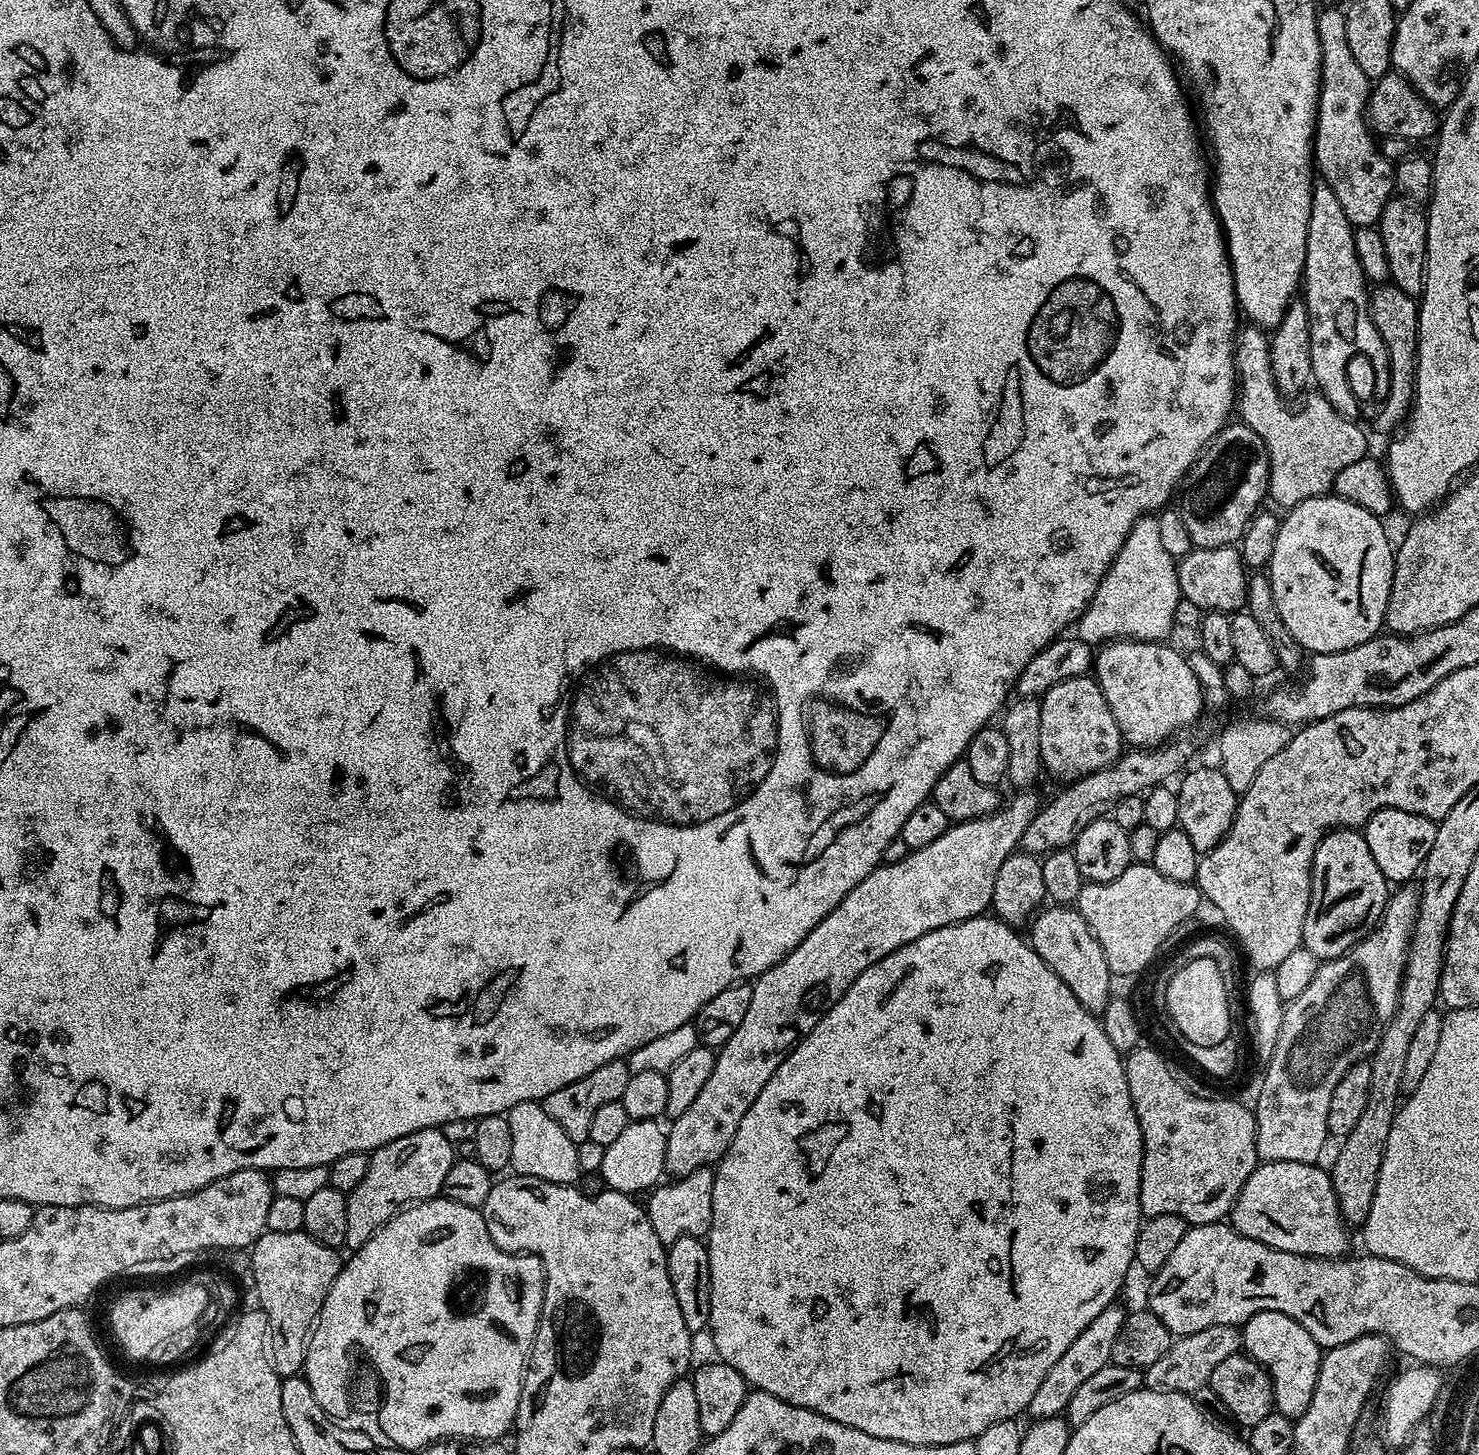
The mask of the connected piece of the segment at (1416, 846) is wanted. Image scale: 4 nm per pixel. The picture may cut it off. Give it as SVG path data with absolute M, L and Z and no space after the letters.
M1383 808L1366 821L1362 831L1378 870L1382 870L1382 874L1393 885L1404 886L1411 881L1408 879L1412 875L1415 877L1423 869L1430 846L1434 846L1436 825L1437 821L1426 818L1420 812Z

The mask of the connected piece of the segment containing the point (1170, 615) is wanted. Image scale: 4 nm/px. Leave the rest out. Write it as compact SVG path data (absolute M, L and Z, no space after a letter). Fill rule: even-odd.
M1152 514L1141 516L1130 530L1126 542L1122 542L1122 550L1118 550L1114 562L1108 567L1107 574L1100 579L1100 585L1094 598L1086 606L1086 610L1081 614L1079 620L1076 621L1075 635L1082 642L1093 646L1100 646L1114 640L1167 641L1168 635L1177 627L1175 611L1182 599L1176 573L1177 563L1177 557L1166 554L1165 548L1162 547L1156 516Z

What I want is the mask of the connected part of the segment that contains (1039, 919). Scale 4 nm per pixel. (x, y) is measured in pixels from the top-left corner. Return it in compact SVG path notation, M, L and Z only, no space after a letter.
M1075 906L1045 907L1035 913L1031 928L1030 943L1038 958L1074 990L1074 998L1078 998L1088 1012L1103 1013L1113 991L1114 977L1106 966L1106 954L1102 954L1102 946L1098 946L1098 938L1094 938L1090 926L1086 926L1086 918L1082 918L1080 909Z

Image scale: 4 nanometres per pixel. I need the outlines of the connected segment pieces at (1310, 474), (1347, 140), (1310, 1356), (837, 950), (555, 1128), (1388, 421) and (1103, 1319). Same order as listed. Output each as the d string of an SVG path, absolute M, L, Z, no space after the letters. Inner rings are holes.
M1255 326L1241 327L1236 337L1236 375L1238 395L1235 407L1239 419L1262 442L1268 451L1268 496L1280 510L1287 510L1310 498L1329 495L1336 479L1346 466L1367 457L1368 440L1355 423L1344 416L1319 394L1308 396L1300 408L1291 408L1289 401L1276 389L1268 353L1269 333Z
M1328 8L1316 18L1318 42L1320 43L1320 101L1316 107L1316 138L1314 141L1314 164L1338 197L1346 218L1356 228L1370 228L1379 221L1382 210L1394 196L1394 164L1380 153L1380 145L1367 119L1370 81L1350 50L1346 39L1346 18L1341 9Z
M1259 1312L1251 1316L1249 1320L1245 1320L1242 1325L1242 1348L1270 1374L1275 1411L1281 1412L1283 1416L1294 1422L1299 1416L1306 1414L1306 1406L1310 1406L1310 1398L1314 1398L1314 1386L1318 1382L1322 1355L1322 1349L1314 1342L1314 1338L1310 1338L1310 1334L1306 1334L1306 1330L1302 1330L1302 1326L1298 1326L1298 1322L1294 1322L1294 1318L1286 1314Z
M1032 790L1017 791L1009 804L1007 801L991 816L953 823L942 838L934 838L930 846L909 851L902 862L881 863L869 876L862 878L862 882L858 882L858 886L854 886L854 890L850 890L850 894L846 894L846 898L842 898L842 902L838 902L838 906L834 906L834 910L826 914L826 918L822 918L822 922L818 922L818 926L814 926L814 930L810 930L810 934L806 934L806 938L786 954L786 958L782 958L782 962L756 977L742 1026L738 1026L738 1030L734 1030L734 1034L730 1034L728 1041L716 1052L714 1074L710 1074L706 1086L702 1086L686 1114L671 1121L667 1129L664 1171L669 1177L685 1176L699 1168L715 1165L726 1154L730 1142L734 1142L738 1122L742 1122L746 1110L754 1106L754 1098L762 1094L762 1086L770 1082L774 1070L778 1070L798 1041L810 1034L819 1020L844 997L862 970L874 966L874 962L886 958L886 954L914 942L914 938L922 938L922 934L930 930L942 930L942 926L985 915L991 909L998 870L1002 870L1002 862L1020 848L1026 826L1030 826L1041 807L1042 800L1034 793Z
M535 1100L518 1102L518 1106L514 1106L506 1115L510 1122L511 1135L510 1168L515 1175L542 1178L542 1182L571 1185L577 1183L576 1179L581 1179L577 1145L570 1138L566 1138L562 1126L558 1126L558 1122L554 1122L554 1118L546 1114L543 1103Z
M1391 282L1381 283L1371 289L1368 309L1388 351L1388 393L1380 404L1376 428L1380 432L1392 434L1405 423L1408 413L1412 411L1412 399L1416 397L1416 343L1420 310L1414 297Z
M1119 1306L1102 1310L1102 1314L1098 1314L1098 1318L1094 1318L1094 1322L1090 1322L1090 1326L1086 1326L1086 1330L1082 1330L1074 1342L1070 1342L1070 1350L1066 1350L1066 1354L1062 1354L1062 1358L1050 1366L1046 1378L1042 1378L1042 1386L1038 1386L1034 1398L1030 1398L1027 1415L1033 1421L1059 1417L1067 1409L1070 1398L1074 1398L1075 1392L1082 1387L1082 1382L1112 1363L1114 1341L1118 1338L1118 1330L1122 1330L1125 1315L1125 1309Z

